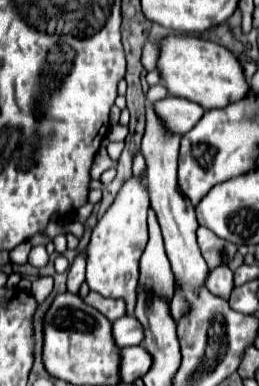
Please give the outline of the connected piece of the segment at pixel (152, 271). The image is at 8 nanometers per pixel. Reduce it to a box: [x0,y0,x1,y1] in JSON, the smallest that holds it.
[138,207,174,299]

